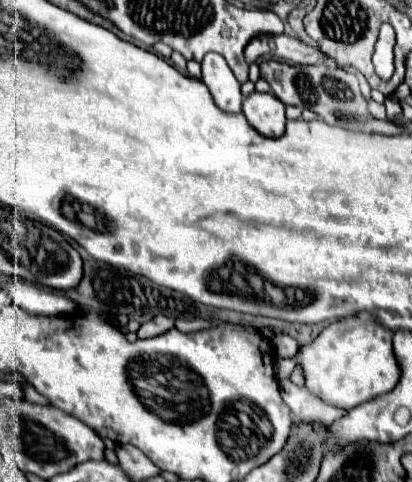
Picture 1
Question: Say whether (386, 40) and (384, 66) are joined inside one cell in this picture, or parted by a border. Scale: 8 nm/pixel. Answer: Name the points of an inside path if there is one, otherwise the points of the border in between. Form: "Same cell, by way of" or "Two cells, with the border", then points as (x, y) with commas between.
Same cell, by way of (384, 53)

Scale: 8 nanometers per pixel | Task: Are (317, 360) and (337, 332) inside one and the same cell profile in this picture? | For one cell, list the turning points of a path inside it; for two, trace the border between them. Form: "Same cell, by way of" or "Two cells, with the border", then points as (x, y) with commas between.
Same cell, by way of (320, 346)

